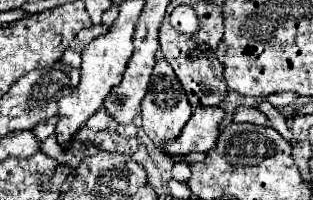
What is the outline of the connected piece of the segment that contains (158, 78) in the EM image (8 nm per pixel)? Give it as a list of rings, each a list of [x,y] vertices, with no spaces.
[[[164,58],[156,60],[154,72],[152,72],[150,84],[148,84],[148,94],[142,100],[142,128],[144,128],[146,136],[160,148],[164,140],[174,140],[180,134],[180,130],[188,122],[190,114],[192,114],[192,106],[188,104],[184,88],[180,86],[180,80],[176,78],[172,66]]]

